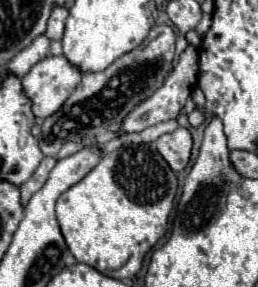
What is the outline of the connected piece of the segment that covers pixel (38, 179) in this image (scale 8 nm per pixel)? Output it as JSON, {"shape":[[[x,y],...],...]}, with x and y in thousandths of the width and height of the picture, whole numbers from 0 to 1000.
{"shape":[[[182,544],[159,571],[151,571],[151,585],[136,592],[136,606],[81,648],[81,697],[89,697],[89,711],[105,711],[105,697],[128,683],[128,669],[143,669],[174,634],[182,634],[182,613],[190,613],[190,599],[198,599],[198,585],[213,578],[213,551],[198,551],[198,544]]]}

